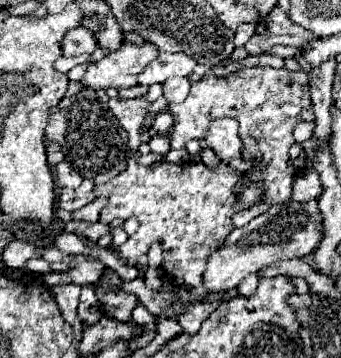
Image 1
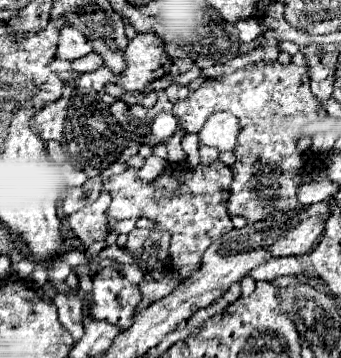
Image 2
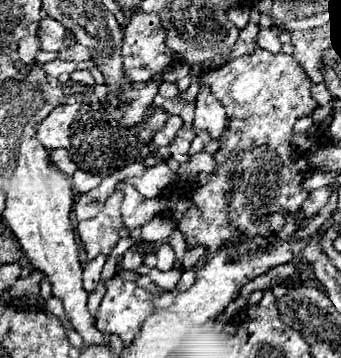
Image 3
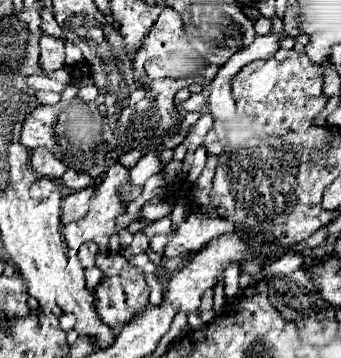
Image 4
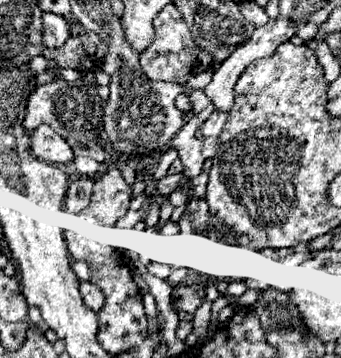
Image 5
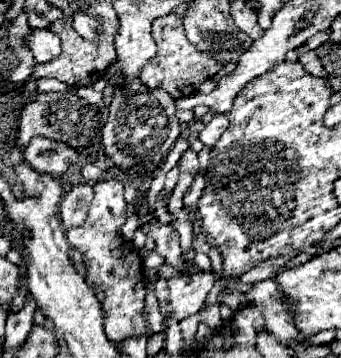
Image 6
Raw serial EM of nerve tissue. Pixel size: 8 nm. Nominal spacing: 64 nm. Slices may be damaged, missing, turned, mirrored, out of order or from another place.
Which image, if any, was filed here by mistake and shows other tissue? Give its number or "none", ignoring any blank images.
none

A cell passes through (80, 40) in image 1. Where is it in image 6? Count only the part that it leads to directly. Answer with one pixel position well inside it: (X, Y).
(46, 46)

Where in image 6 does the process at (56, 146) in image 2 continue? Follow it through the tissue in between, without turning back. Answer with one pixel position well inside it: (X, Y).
(49, 157)

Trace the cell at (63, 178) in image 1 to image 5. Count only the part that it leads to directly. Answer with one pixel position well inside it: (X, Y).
(87, 166)

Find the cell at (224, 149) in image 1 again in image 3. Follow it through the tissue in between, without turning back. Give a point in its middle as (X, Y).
(210, 116)

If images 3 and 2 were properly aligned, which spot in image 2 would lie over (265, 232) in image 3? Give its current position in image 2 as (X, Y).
(255, 224)

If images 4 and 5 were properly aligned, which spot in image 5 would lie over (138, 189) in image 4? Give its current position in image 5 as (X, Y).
(135, 192)

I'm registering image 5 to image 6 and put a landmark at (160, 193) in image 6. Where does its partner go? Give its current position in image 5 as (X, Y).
(162, 184)

